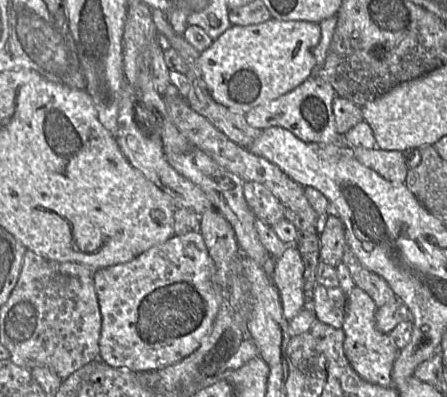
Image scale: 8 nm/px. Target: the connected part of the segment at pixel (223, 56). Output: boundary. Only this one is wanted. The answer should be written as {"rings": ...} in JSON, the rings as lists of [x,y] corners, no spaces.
{"rings":[[[270,18],[259,24],[232,25],[200,53],[203,79],[215,101],[247,113],[290,92],[313,75],[313,50],[320,38],[320,23],[305,20]]]}

